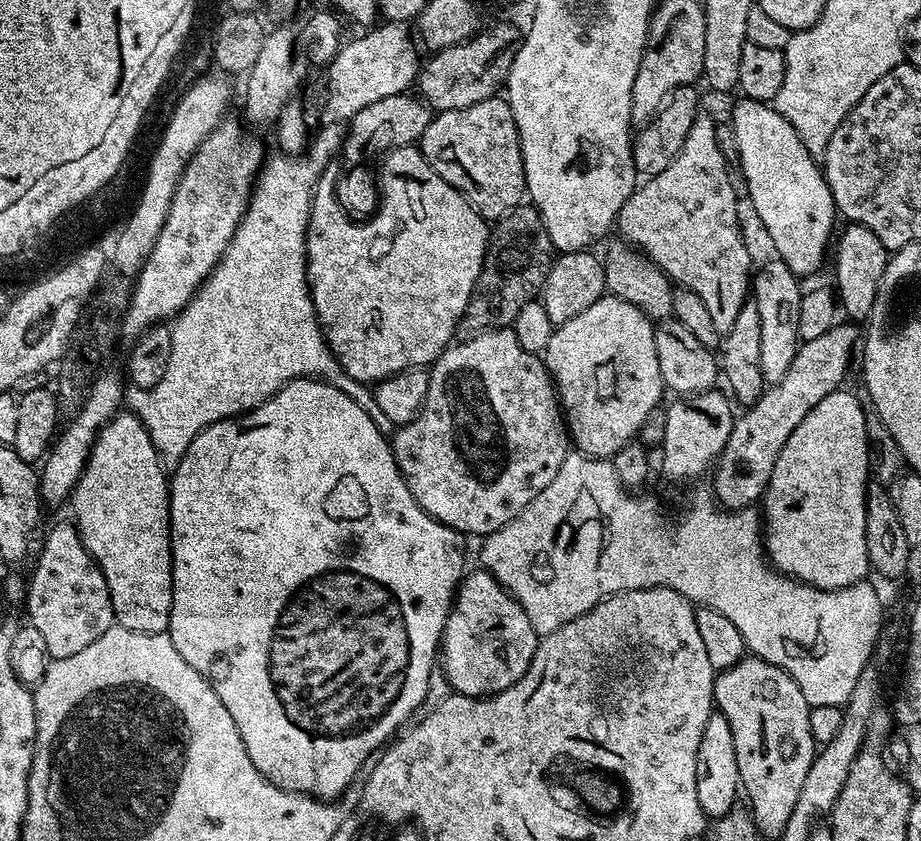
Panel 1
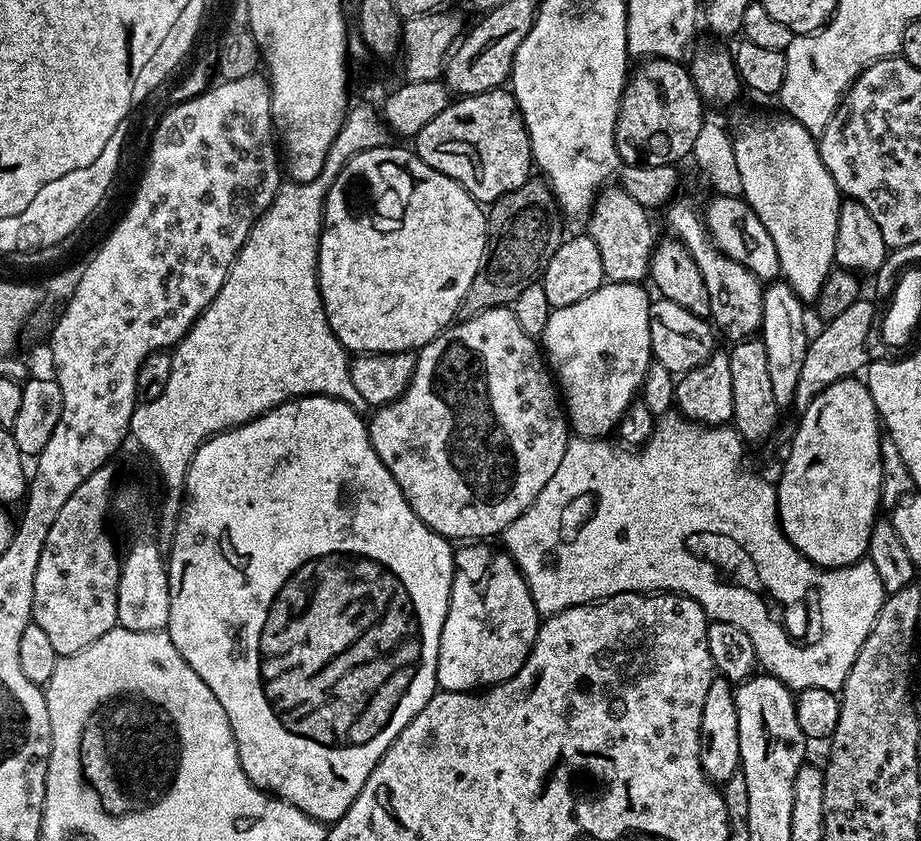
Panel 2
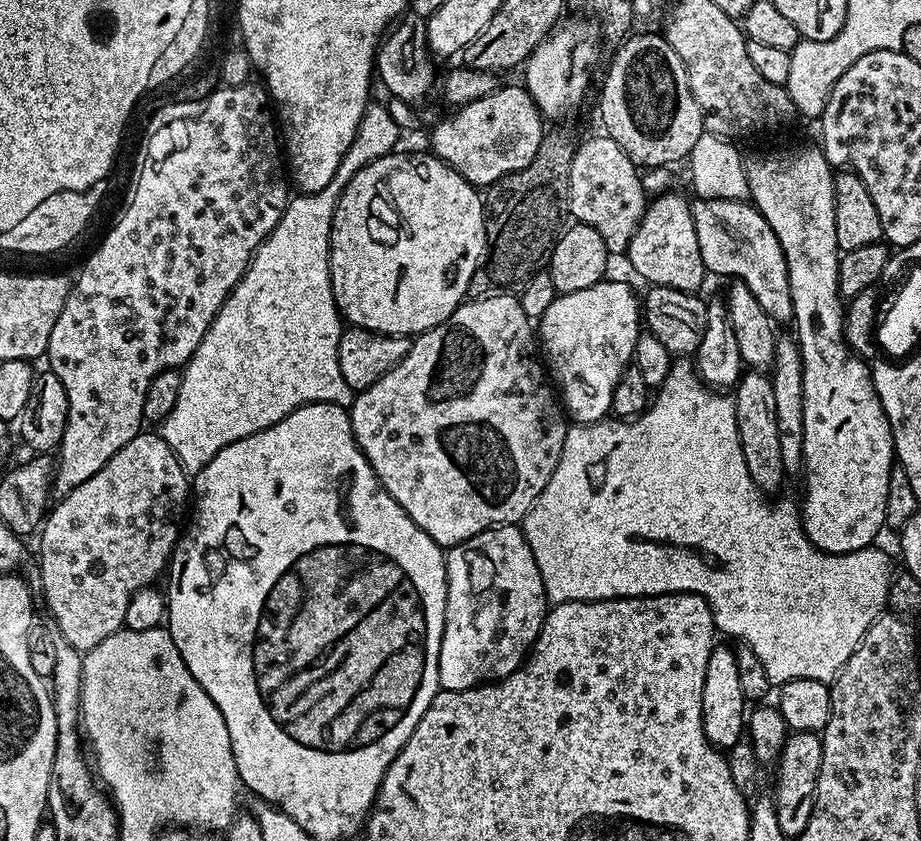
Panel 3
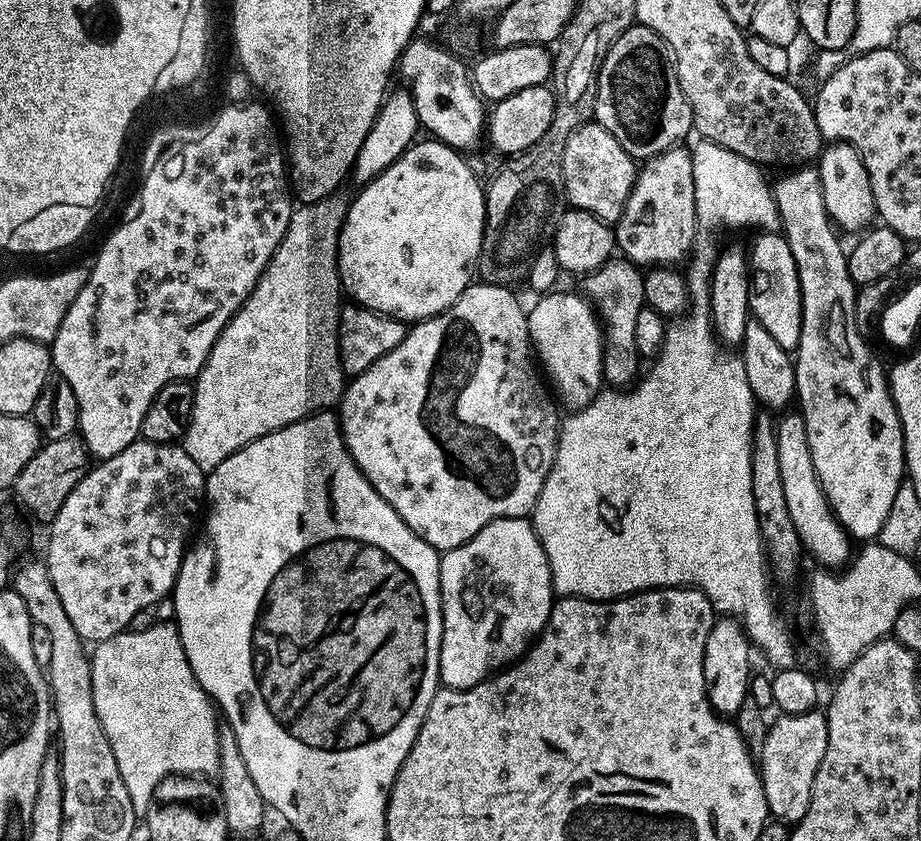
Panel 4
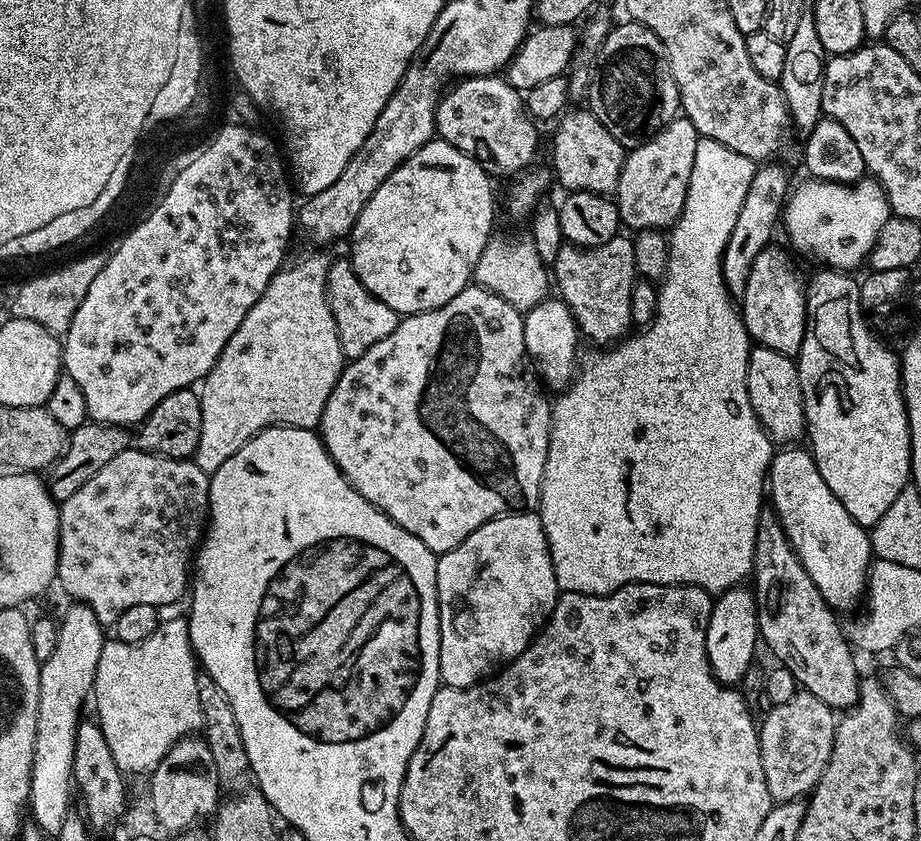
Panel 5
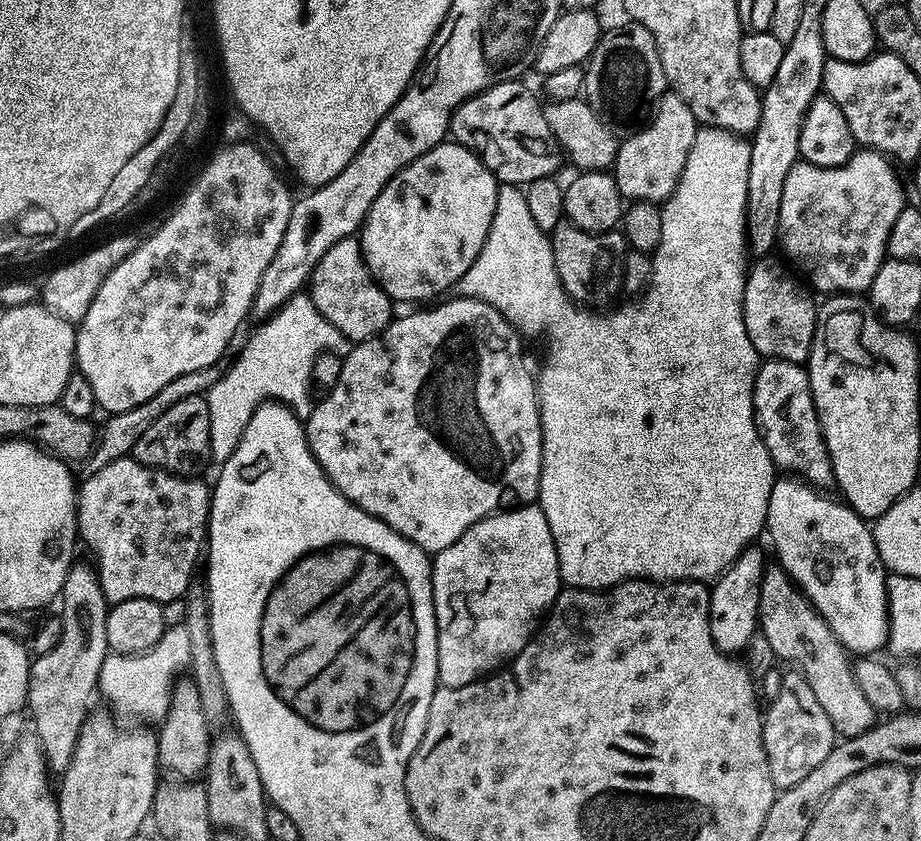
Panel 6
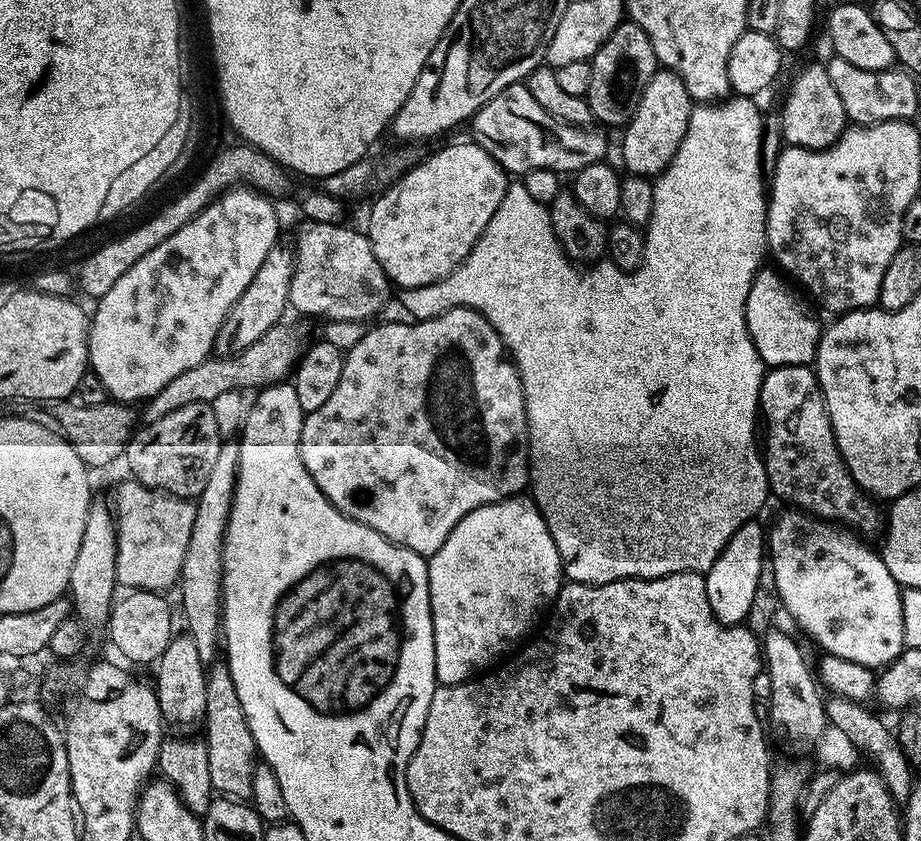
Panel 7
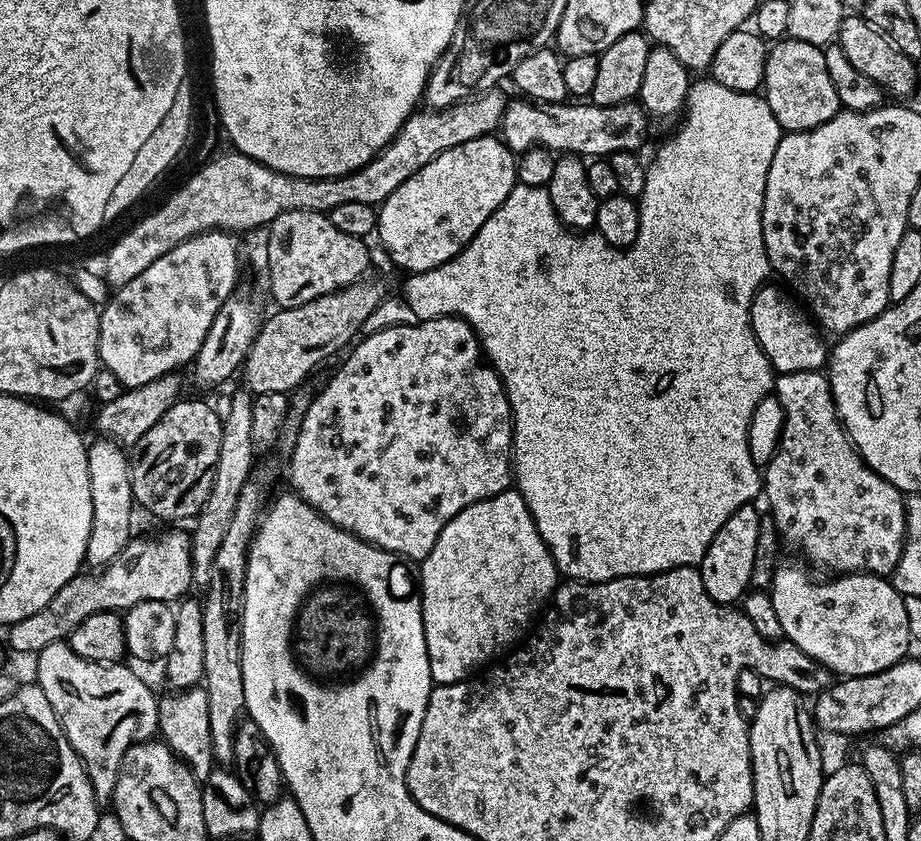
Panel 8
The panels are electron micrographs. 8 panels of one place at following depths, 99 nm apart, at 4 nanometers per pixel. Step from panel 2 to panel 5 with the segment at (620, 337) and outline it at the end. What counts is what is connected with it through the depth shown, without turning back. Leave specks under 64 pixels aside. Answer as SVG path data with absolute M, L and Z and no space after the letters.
M545 298L540 304L527 309L523 313L523 318L522 342L525 357L530 361L537 377L549 389L553 388L553 393L559 394L565 391L578 372L576 347L582 344L582 337L576 326L576 320L563 300L559 298Z

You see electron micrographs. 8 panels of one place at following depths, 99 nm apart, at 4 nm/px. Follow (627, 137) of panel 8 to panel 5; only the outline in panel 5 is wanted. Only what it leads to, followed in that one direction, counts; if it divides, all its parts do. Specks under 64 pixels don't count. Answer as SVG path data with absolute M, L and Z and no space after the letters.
M500 74L469 76L453 83L441 95L436 107L436 130L439 139L463 153L475 156L489 173L497 172L500 176L508 176L507 178L515 177L535 161L532 159L540 148L540 136L536 133L535 126L537 127L533 117L528 114L525 97Z

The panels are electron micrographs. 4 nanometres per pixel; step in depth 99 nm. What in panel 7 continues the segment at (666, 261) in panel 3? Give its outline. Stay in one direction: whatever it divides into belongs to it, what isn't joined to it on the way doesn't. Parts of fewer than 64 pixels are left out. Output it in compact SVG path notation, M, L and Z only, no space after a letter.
M667 70L656 71L654 78L650 78L646 85L642 102L638 102L634 118L623 129L624 141L620 144L620 152L624 155L625 169L634 175L649 178L655 178L668 169L686 134L693 107L693 98L678 74Z

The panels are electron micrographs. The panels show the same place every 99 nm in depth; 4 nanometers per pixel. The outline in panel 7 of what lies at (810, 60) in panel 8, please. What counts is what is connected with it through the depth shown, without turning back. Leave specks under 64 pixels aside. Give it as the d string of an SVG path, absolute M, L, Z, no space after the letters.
M808 64L792 80L784 105L780 108L779 135L785 145L794 148L828 148L843 135L850 121L842 106L842 98L830 83L827 67L821 64Z

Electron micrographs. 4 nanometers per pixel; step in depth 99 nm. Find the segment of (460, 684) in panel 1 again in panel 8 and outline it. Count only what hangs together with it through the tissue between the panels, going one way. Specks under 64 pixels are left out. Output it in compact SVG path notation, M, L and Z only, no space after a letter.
M515 490L500 492L497 496L490 496L487 500L480 500L477 504L466 506L466 510L454 514L454 518L450 518L450 522L446 522L442 534L438 534L438 542L434 542L434 550L430 550L430 554L425 560L419 561L418 567L420 570L422 626L426 634L426 650L430 658L430 674L432 675L433 685L456 684L459 680L469 679L477 670L483 669L489 662L495 661L501 654L507 653L529 631L528 623L532 619L534 619L533 621L537 619L536 611L543 604L545 607L551 601L558 587L558 573L554 558L550 554L550 550L542 542L542 538L534 526L534 518L528 513L526 502L521 498L520 493Z

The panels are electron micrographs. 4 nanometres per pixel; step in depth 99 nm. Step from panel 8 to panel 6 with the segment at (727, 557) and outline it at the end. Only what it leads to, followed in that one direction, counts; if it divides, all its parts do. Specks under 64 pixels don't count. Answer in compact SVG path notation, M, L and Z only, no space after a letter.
M757 546L744 549L742 555L721 576L717 576L708 593L708 621L710 634L718 650L729 654L745 651L751 635L758 629L760 618L760 587L766 561L764 552Z

